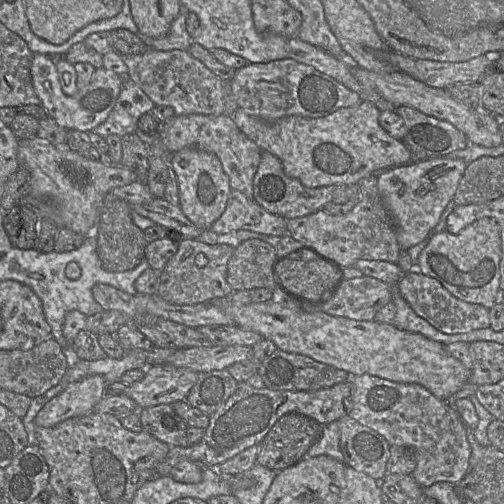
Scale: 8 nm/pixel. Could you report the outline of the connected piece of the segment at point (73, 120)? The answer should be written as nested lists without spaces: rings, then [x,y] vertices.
[[[34,54],[31,76],[35,92],[41,101],[40,105],[47,115],[65,129],[83,132],[92,131],[105,122],[118,100],[123,85],[123,76],[101,67],[95,70],[86,87],[78,89],[75,95],[68,96],[62,90],[55,62],[45,54]]]

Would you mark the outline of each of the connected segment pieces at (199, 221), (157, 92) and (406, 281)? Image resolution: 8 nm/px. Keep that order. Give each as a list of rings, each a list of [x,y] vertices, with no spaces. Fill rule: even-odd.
[[[185,147],[171,155],[171,167],[178,182],[179,206],[184,215],[199,229],[206,230],[223,213],[232,190],[221,162],[213,153]]]
[[[150,49],[140,55],[120,55],[128,67],[128,76],[155,105],[170,106],[175,115],[224,113],[225,82],[186,50]]]
[[[417,269],[405,273],[398,280],[397,285],[401,296],[413,311],[445,334],[462,334],[472,330],[490,328],[488,308],[456,298],[438,280],[424,275]]]

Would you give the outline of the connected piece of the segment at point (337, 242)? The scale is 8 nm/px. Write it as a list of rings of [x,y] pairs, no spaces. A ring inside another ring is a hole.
[[[368,176],[357,182],[359,202],[344,215],[333,215],[320,209],[307,216],[288,219],[287,234],[321,259],[341,267],[352,267],[358,260],[381,260],[397,263],[401,253],[396,232],[380,197],[377,178]]]

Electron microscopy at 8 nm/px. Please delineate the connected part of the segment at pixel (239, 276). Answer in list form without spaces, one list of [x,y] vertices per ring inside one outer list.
[[[251,238],[234,248],[227,264],[226,281],[233,291],[267,288],[277,290],[273,272],[278,260],[274,243]]]

